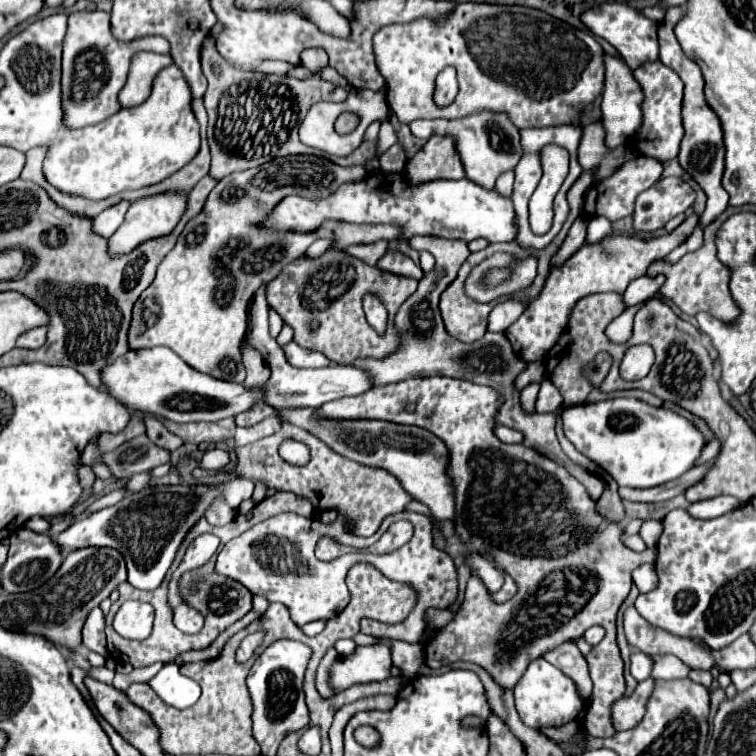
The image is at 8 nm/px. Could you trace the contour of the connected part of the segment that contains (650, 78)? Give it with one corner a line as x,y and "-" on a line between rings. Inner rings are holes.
660,61
638,67
634,71
634,77
638,79
638,83
642,85
642,91
644,91
644,103
642,103
644,123
642,123
640,133
630,139
630,147
646,157
656,157
660,161
678,157
680,141
684,137
684,129
682,129
684,85
682,85
682,79
672,69
666,69
666,65
662,65

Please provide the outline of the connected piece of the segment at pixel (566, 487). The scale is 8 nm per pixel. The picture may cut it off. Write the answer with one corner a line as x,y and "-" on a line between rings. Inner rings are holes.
424,377
374,387
358,397
330,401
316,409
316,417
334,421
382,419
392,423
418,425
440,437
450,449
450,475
454,477
456,485
458,509
456,531
462,535
472,551
492,557
494,563
510,573
518,585
516,597
506,603
482,601
484,605
480,613
458,613
458,619
442,627
436,637
426,645
426,665
430,669
438,669
444,663
470,661
484,667
502,687
512,689
516,681
524,675
532,659
538,659
544,651
554,649
562,641
582,637
588,627
600,625
606,629
606,637
589,652
590,661
587,663
594,689
586,707
590,709
590,735
612,737
616,729
610,717
610,707
614,701
622,699
626,691
624,663
616,643
616,613
632,589
632,571
642,563
654,563
656,551
646,549
644,553
636,553
628,549
622,543
624,531
620,523
606,519
596,509
596,501
586,493
586,487
562,465
542,457
540,453
534,453
534,449
528,449
524,445
508,445
498,441
498,437
494,437
494,419
498,415
498,409
500,395
492,387
452,377
-
550,605
558,605
560,609
546,611
546,607

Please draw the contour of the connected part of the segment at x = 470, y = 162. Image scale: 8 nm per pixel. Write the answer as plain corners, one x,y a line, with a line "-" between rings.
484,111
484,113
472,113
468,117
450,121
450,119
438,119
438,121
414,121
410,125
412,133
420,139
430,139
434,135
442,137
452,137
454,147
460,155
462,167
466,171
466,177
486,189
494,187
494,181
500,173
514,169
522,149
520,149
520,131
518,127
510,121
506,113
494,113
494,111

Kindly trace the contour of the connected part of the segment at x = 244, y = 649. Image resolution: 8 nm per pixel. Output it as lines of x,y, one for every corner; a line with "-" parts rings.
260,631
260,633
252,633
252,635
248,635
248,637
240,643
240,647
238,647
238,651
236,651
236,661
240,661
240,663
248,661
248,659
254,655
256,647
262,643
262,637
264,637
262,631

